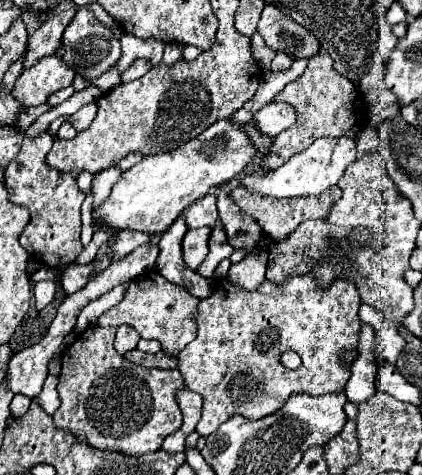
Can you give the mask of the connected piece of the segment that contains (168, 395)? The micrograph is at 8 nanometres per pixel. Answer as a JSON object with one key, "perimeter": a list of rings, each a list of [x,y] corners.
{"perimeter":[[[92,326],[88,328],[86,332],[82,332],[64,352],[62,352],[62,374],[60,374],[60,382],[58,382],[58,394],[60,394],[60,408],[54,412],[54,426],[56,428],[64,428],[64,430],[70,430],[80,442],[86,442],[88,446],[92,448],[98,448],[98,450],[116,450],[116,452],[122,452],[122,454],[128,454],[128,456],[142,456],[142,454],[148,454],[148,452],[156,452],[160,450],[162,442],[166,436],[174,434],[180,426],[182,426],[182,412],[180,412],[180,406],[178,406],[178,400],[176,400],[176,394],[178,390],[186,384],[182,382],[182,376],[180,372],[174,368],[174,370],[162,370],[162,368],[142,368],[142,366],[136,366],[128,360],[124,360],[116,350],[114,350],[114,334],[116,334],[116,328],[100,328],[100,326]]]}

